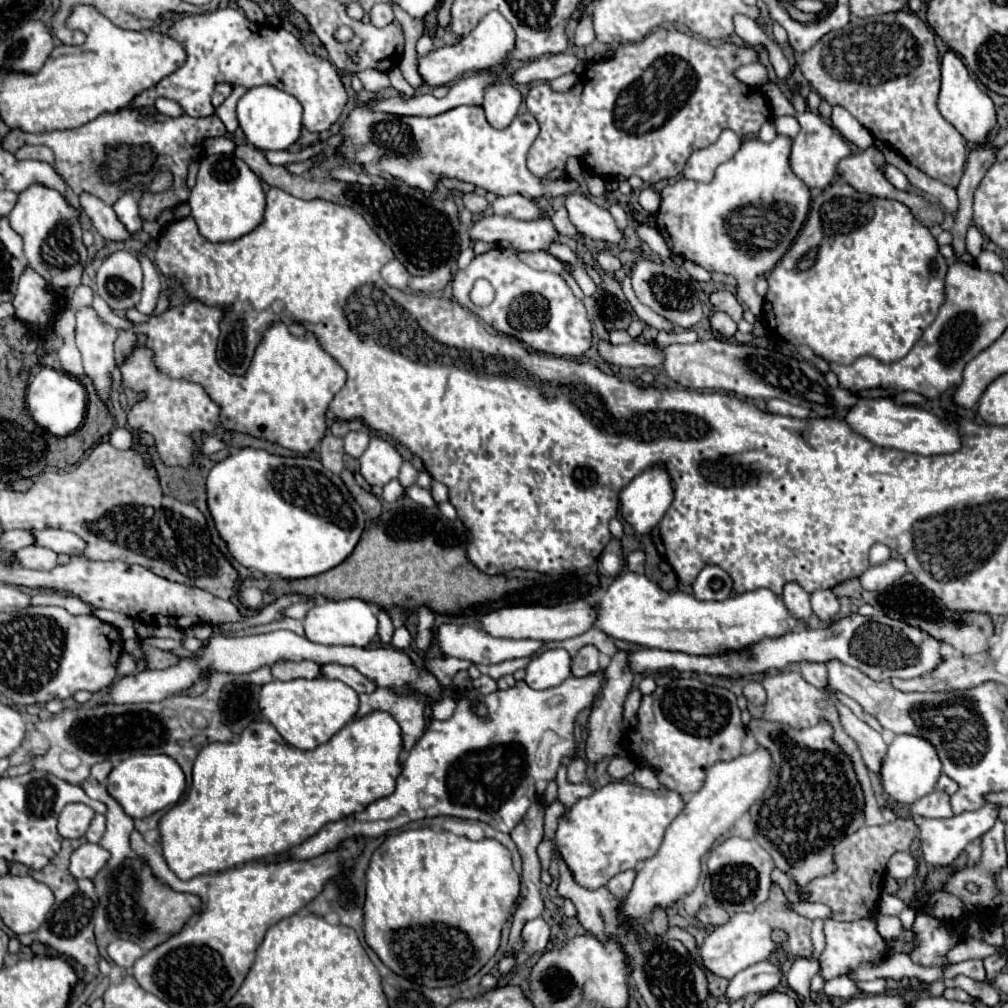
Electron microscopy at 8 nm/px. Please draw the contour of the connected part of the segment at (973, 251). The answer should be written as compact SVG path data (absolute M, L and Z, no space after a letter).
M972 225L968 229L968 237L966 237L966 251L972 255L972 257L978 257L980 251L982 251L982 233L976 225Z

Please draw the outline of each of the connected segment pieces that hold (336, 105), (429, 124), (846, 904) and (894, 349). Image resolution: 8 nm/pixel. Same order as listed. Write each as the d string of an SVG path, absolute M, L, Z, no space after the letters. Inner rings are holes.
M236 9L186 15L170 27L168 35L184 45L188 53L186 65L174 71L170 77L164 77L154 89L140 93L132 101L132 107L154 105L156 97L166 97L176 101L182 111L192 117L208 117L214 113L214 105L210 109L210 97L214 85L220 81L244 87L274 85L300 101L300 105L304 107L302 125L308 131L322 133L338 121L348 101L344 85L330 61L306 53L304 45L286 29L256 25Z
M460 105L436 117L398 117L356 107L342 123L342 133L346 139L340 153L360 163L366 173L392 175L422 191L434 191L442 175L484 187L494 195L520 193L528 199L552 199L574 193L580 187L568 173L560 179L544 179L528 171L528 141L530 135L538 135L538 123L532 113L518 115L506 129L494 129L480 105Z
M896 817L894 821L886 825L876 827L862 827L856 833L844 837L834 847L834 863L836 871L826 877L814 879L808 887L800 887L794 883L794 889L800 893L804 891L808 895L808 901L812 903L824 903L832 909L832 919L836 921L856 921L862 917L868 917L880 899L880 887L882 879L886 875L888 859L896 851L908 851L908 847L914 841L914 833L918 833L918 825L914 819ZM842 873L842 875L838 875Z
M832 183L828 185L820 197L812 199L810 203L810 211L808 217L802 225L802 231L798 233L798 237L794 239L792 247L786 251L786 255L778 261L778 265L772 269L770 277L768 277L768 293L764 297L764 319L768 323L770 329L776 329L776 333L782 335L782 339L794 343L794 345L808 345L816 355L820 355L822 359L830 361L830 363L840 363L840 365L850 365L854 363L858 357L870 355L874 359L878 359L880 363L894 363L900 361L902 357L908 355L908 351L914 347L914 343L922 337L924 329L934 321L940 305L946 299L944 293L944 279L946 279L946 271L948 271L948 263L946 259L940 255L938 251L938 243L934 239L934 235L930 233L928 227L924 227L922 223L918 223L912 215L912 211L900 203L900 201L892 201L892 199L882 199L882 197L874 197L874 195L866 195L856 191L852 185L848 183Z

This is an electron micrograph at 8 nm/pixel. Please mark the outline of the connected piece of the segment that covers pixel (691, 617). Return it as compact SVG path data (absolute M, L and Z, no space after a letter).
M624 573L618 575L602 597L602 607L596 607L594 627L612 639L638 643L652 649L682 651L690 655L724 653L728 649L742 649L760 641L762 637L780 637L802 627L788 615L782 597L768 589L728 597L726 601L698 601L684 591L664 591L646 575Z

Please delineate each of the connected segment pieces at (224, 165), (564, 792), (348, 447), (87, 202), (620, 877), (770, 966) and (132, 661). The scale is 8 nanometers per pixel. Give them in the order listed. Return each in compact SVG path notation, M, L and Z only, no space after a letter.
M208 155L200 161L196 185L190 191L188 205L200 233L212 241L234 241L262 223L264 189L256 173L234 155Z
M564 767L556 775L556 783L558 783L558 799L566 805L566 809L570 805L574 805L574 801L594 793L594 785L590 781L584 781L584 783L578 783L578 785L572 785L572 783L564 781Z
M350 431L350 433L344 437L344 451L346 451L350 457L358 459L358 457L364 453L368 441L370 441L370 435L368 435L368 433Z
M82 193L80 195L80 205L84 205L86 215L92 219L96 231L106 239L106 241L126 241L130 239L130 233L126 231L126 227L118 221L114 209L110 205L106 205L104 201L100 201L94 195Z
M634 869L622 871L622 873L618 873L616 877L610 879L608 889L610 889L618 899L624 899L624 897L630 893L632 885L634 885L634 877L636 877L636 871L634 871Z
M760 961L730 979L726 999L736 1001L748 993L770 993L780 985L782 971L772 961Z
M122 653L120 657L120 663L118 663L118 675L120 677L126 677L126 675L132 675L138 667L138 659L130 653Z

